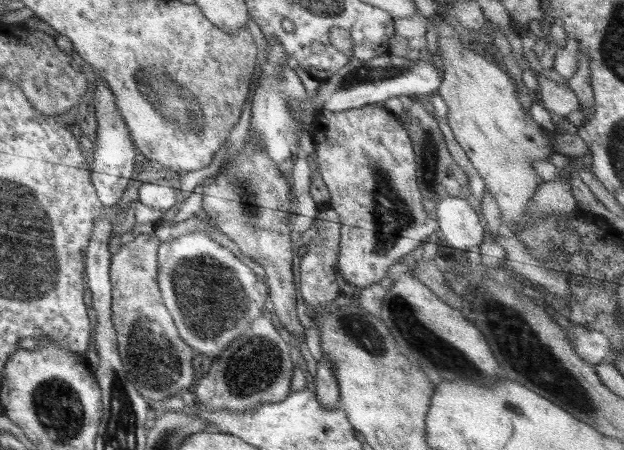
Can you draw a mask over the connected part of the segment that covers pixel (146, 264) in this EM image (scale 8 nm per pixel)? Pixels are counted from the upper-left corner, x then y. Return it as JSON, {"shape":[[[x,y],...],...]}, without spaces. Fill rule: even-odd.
{"shape":[[[141,233],[135,237],[135,240],[121,245],[119,251],[110,258],[113,314],[111,323],[113,323],[115,333],[117,333],[117,351],[121,363],[128,373],[129,382],[152,406],[159,405],[164,398],[185,391],[191,386],[193,378],[195,378],[192,366],[195,353],[179,337],[179,330],[163,303],[158,287],[157,253],[161,243],[155,235]]]}

